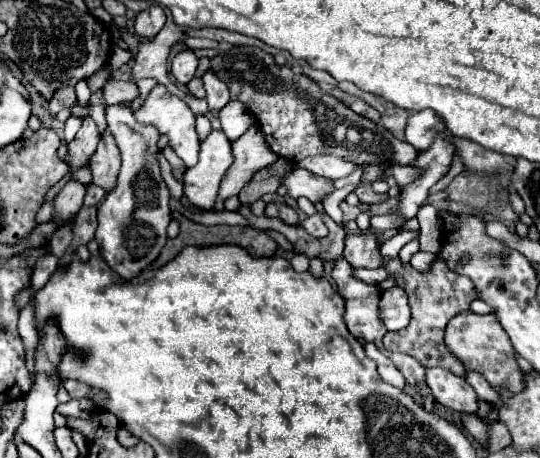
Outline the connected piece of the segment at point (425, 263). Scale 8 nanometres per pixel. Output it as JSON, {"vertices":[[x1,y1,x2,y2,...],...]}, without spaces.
{"vertices":[[418,251,416,255,412,255,410,265,412,265,416,271,430,271,430,265,432,265,434,261,436,261,436,255,434,255,434,253]]}

